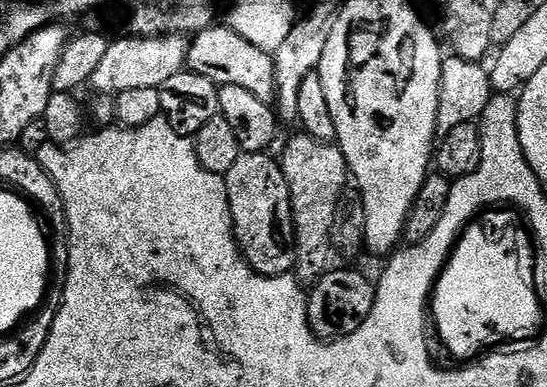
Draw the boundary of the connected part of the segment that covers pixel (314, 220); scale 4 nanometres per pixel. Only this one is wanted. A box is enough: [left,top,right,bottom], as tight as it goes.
[279,131,351,283]

